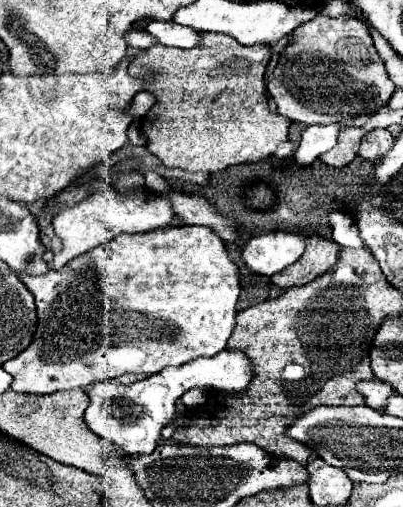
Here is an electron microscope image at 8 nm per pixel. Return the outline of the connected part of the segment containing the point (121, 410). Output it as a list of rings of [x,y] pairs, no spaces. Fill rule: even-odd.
[[[221,351],[215,357],[199,357],[181,367],[167,367],[143,381],[121,385],[117,381],[99,381],[85,389],[89,407],[85,411],[87,427],[107,441],[123,447],[129,455],[151,453],[161,441],[161,429],[175,417],[175,401],[189,389],[219,389],[241,395],[251,383],[251,365],[243,351]],[[113,407],[113,411],[109,409]]]

